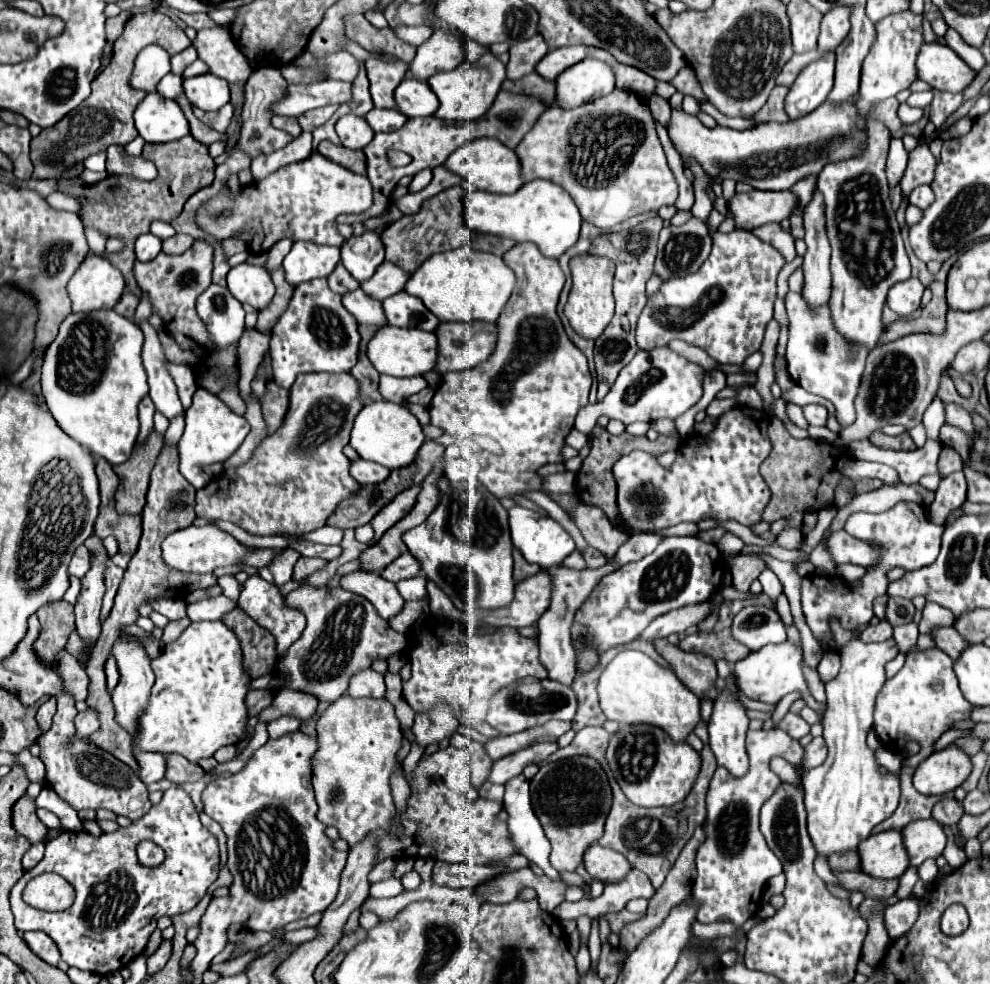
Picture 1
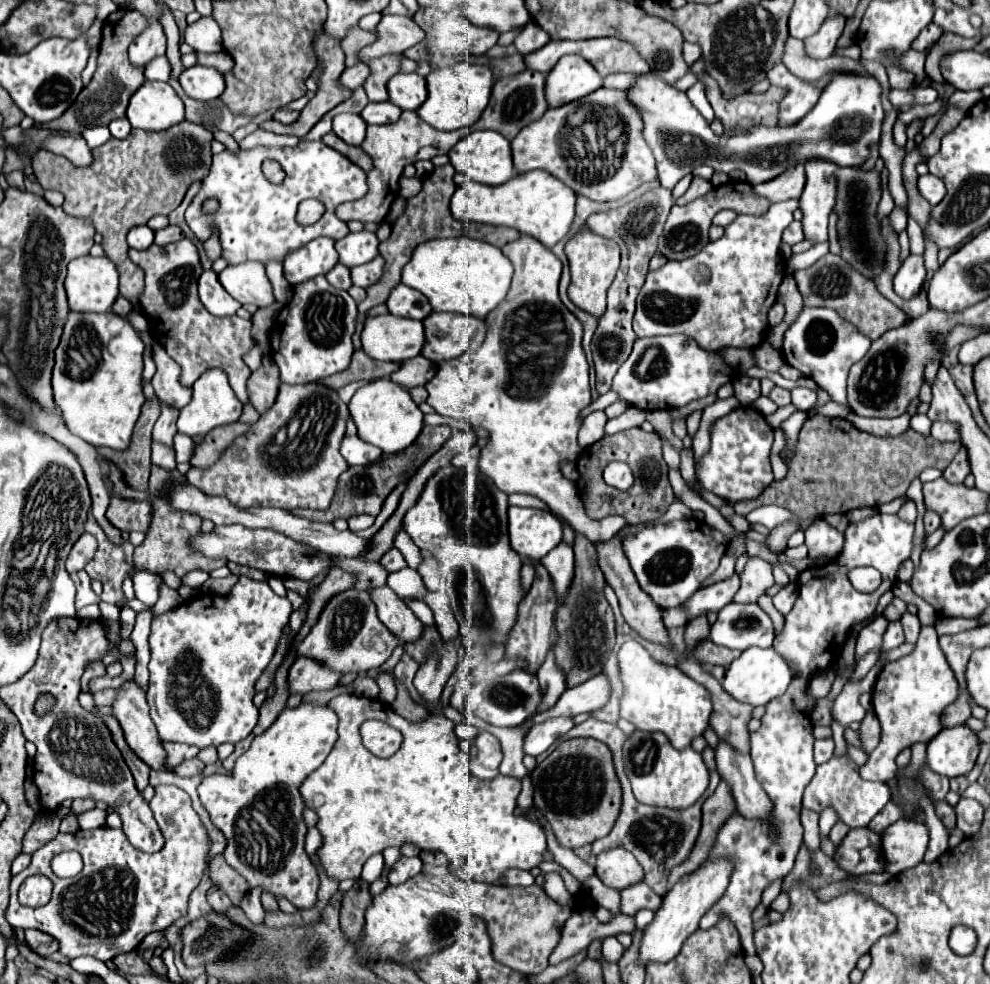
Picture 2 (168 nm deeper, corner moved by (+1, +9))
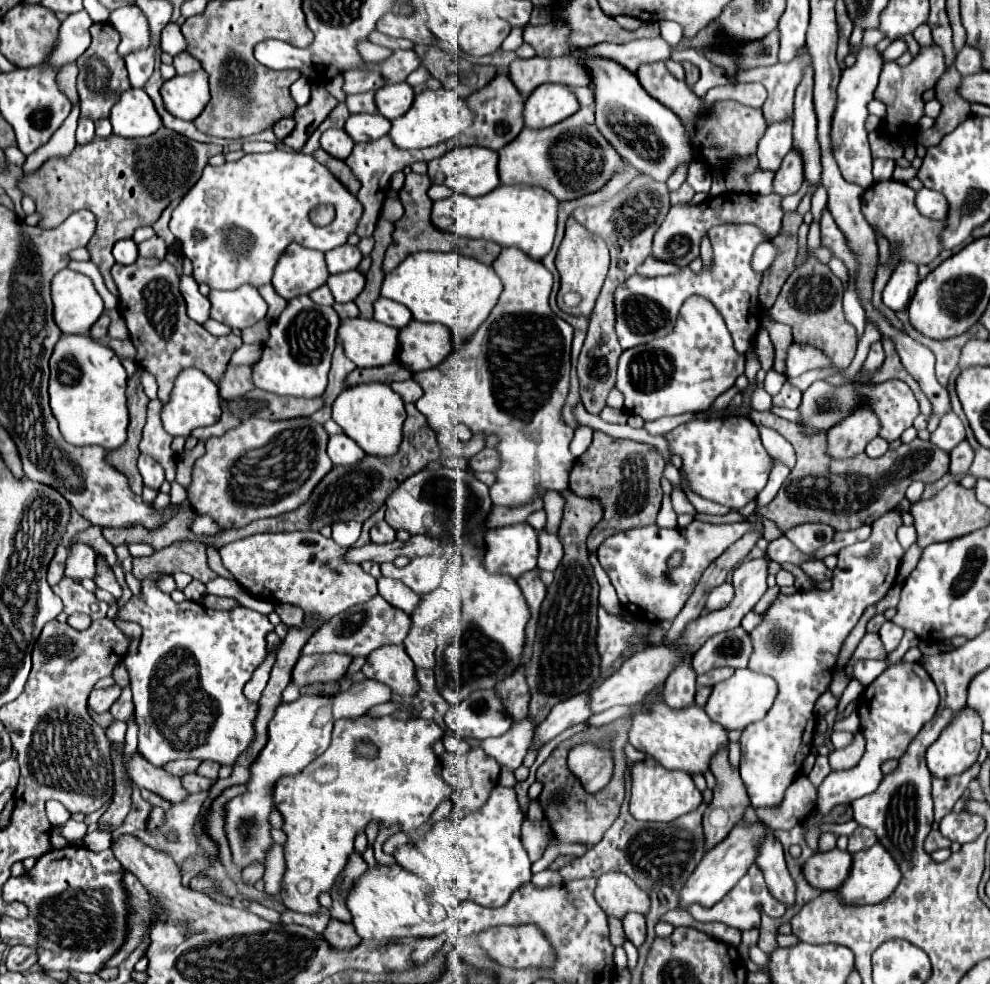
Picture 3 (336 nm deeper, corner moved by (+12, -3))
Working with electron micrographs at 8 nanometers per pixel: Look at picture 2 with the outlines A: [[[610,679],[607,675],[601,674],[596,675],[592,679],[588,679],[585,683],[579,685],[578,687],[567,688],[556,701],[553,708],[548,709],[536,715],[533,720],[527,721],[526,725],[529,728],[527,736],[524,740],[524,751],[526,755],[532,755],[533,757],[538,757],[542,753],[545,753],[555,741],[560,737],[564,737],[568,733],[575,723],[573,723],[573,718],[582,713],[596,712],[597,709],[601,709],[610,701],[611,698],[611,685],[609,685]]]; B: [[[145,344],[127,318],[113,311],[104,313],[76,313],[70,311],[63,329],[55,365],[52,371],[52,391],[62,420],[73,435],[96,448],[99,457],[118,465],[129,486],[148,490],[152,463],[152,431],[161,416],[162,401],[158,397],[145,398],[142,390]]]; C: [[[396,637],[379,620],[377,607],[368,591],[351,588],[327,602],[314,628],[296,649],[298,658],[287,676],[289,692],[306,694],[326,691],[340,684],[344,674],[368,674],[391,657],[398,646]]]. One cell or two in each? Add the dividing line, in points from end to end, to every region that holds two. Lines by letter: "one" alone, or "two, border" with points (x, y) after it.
A: two, border (573, 717), (563, 715), (548, 717), (534, 724), (529, 729)
B: two, border (145, 399), (133, 425), (128, 447), (118, 450), (102, 445), (96, 448)
C: two, border (298, 656), (313, 657), (330, 668), (344, 673)

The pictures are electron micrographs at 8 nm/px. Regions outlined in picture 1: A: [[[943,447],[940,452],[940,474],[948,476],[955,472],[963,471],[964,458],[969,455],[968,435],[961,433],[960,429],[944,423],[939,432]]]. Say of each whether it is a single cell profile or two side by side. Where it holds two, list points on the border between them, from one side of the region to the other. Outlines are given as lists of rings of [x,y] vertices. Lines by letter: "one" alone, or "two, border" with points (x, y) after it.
A: two, border (943, 445), (950, 445), (963, 458)

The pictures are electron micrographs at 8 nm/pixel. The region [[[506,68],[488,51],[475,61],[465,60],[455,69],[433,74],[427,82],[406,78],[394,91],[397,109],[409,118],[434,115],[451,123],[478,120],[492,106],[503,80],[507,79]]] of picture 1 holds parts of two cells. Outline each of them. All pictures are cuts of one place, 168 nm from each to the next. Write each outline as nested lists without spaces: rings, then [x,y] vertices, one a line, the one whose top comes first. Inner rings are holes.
[[[488,51],[475,61],[465,60],[455,69],[433,74],[427,80],[439,101],[439,108],[433,115],[451,123],[474,121],[483,117],[494,103],[503,80],[507,79],[506,68],[497,56]]]
[[[417,79],[402,80],[394,91],[397,109],[406,117],[432,116],[439,108],[438,97],[428,85],[428,81]]]

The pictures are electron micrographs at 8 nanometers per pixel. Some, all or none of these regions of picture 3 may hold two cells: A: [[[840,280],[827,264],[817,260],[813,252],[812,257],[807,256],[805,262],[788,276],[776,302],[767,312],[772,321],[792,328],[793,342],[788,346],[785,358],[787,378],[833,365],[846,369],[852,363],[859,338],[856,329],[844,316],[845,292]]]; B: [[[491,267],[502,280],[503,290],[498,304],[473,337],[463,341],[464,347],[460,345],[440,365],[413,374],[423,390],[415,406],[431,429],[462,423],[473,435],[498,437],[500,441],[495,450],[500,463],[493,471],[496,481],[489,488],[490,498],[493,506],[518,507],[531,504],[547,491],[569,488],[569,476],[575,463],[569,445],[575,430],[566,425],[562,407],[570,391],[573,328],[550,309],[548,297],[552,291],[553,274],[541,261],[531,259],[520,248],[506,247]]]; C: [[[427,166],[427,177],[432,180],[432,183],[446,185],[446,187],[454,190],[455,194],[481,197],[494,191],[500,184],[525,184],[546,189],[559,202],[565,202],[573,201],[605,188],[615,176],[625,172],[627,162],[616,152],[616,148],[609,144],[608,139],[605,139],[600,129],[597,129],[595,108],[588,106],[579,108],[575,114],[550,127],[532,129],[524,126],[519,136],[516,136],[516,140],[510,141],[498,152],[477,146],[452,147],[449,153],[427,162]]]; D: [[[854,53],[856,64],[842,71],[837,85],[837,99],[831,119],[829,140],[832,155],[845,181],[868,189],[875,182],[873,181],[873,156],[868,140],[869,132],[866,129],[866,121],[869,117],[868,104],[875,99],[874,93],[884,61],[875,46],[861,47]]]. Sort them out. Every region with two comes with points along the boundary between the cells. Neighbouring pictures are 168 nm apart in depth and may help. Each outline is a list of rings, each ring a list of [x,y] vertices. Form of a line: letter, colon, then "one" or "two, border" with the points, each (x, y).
A: two, border (793, 341), (813, 344), (833, 364)
B: one
C: two, border (498, 152), (497, 174), (501, 183)
D: one

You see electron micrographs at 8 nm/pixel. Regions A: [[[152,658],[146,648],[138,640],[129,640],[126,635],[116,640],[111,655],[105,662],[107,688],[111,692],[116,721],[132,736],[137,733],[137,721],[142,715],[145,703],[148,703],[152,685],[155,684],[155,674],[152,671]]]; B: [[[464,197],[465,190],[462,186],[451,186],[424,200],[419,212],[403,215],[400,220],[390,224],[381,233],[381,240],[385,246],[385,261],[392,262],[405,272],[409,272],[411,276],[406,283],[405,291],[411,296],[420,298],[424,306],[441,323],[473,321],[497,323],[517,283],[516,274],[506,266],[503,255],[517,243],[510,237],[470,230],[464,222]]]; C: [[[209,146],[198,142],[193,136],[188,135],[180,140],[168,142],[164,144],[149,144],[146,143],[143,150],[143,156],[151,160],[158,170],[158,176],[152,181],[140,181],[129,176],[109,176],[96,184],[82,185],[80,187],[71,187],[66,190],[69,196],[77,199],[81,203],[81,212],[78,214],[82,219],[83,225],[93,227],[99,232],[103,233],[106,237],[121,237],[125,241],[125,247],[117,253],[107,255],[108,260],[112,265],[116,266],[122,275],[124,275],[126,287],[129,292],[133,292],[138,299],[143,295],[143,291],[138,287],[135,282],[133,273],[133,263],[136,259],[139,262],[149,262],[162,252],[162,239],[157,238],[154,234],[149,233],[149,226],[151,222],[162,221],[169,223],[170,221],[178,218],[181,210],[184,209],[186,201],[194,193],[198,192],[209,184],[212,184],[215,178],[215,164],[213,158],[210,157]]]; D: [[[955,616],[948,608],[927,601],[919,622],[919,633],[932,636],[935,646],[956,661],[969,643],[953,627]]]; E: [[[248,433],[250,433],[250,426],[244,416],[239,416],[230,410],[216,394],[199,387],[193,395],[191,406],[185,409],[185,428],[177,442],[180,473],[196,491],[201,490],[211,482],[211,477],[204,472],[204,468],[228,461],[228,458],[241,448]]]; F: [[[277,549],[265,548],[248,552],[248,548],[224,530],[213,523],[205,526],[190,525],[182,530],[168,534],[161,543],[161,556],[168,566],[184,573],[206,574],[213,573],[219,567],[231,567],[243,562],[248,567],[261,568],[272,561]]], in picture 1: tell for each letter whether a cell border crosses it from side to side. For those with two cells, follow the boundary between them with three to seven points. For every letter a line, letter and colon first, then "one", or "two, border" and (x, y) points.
A: two, border (112, 654), (116, 663), (118, 680), (111, 693)
B: two, border (502, 257), (489, 251), (462, 245), (431, 255), (411, 275)
C: two, border (148, 233), (141, 234), (134, 241), (133, 250), (136, 258)
D: two, border (952, 625), (933, 626), (929, 633)
E: one
F: one

